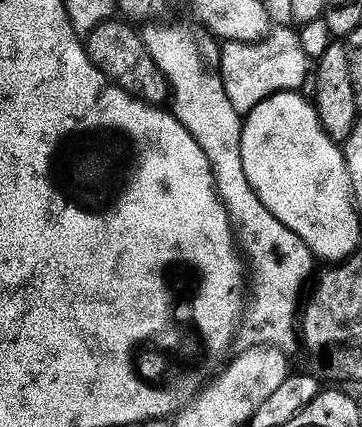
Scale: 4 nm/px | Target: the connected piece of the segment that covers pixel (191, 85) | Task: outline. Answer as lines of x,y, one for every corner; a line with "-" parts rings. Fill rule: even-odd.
154,27
145,29
146,48
170,84
173,115
186,127
188,134
196,138
200,150
204,150
204,158
208,158
218,197
230,216
234,239
248,265
248,303
238,329
237,347
243,350
270,345
290,350
300,340
300,309
304,304
304,293
315,275
314,251
288,230
288,226
284,226
284,222
260,202
260,194
252,190
252,182
248,182
248,174
244,174
242,157
244,116
237,113
228,100
221,76
211,71
202,60
199,43
178,28

